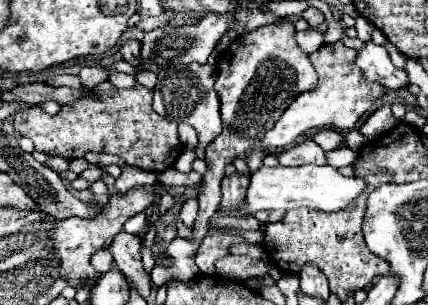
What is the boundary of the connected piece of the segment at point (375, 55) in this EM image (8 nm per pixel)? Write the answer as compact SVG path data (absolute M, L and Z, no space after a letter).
M367 42L357 56L357 66L363 70L367 80L377 82L389 90L399 90L409 86L409 76L403 68L397 68L387 50L373 42Z

